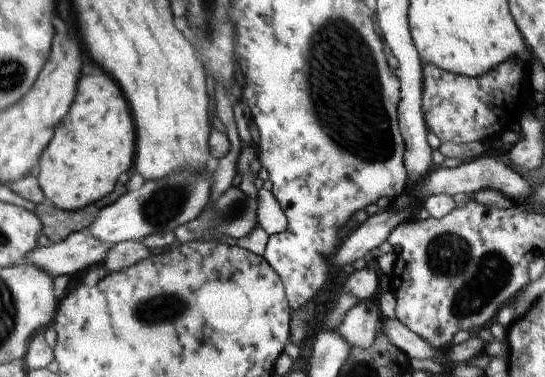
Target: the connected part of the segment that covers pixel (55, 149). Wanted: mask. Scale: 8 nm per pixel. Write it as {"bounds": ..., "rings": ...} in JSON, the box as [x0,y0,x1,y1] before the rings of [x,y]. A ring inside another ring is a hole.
{"bounds":[37,74,134,211],"rings":[[[104,74],[82,75],[66,118],[55,128],[38,164],[37,176],[45,201],[75,211],[108,196],[118,176],[128,172],[134,156],[134,124],[120,88]]]}

